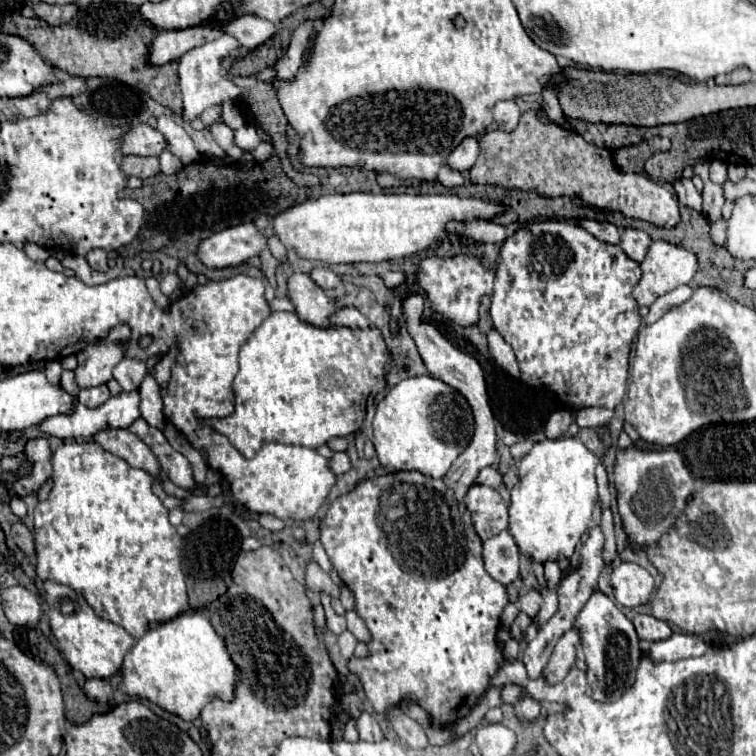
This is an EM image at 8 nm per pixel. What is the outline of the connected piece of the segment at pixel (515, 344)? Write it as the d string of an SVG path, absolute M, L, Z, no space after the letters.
M549 219L549 221L539 221L539 223L531 223L523 229L519 229L517 233L513 233L505 245L501 247L501 257L499 257L499 265L497 265L497 279L495 279L495 289L491 295L491 319L495 329L503 335L503 339L513 347L515 355L517 355L517 363L521 369L521 379L527 385L533 387L549 387L553 393L559 393L559 397L577 409L585 409L585 407L605 407L605 409L615 409L625 395L627 389L627 369L629 369L629 351L631 351L631 341L641 325L641 315L639 315L639 305L637 301L631 297L633 287L639 283L641 279L641 269L639 263L629 259L623 249L619 245L611 245L611 243L603 243L599 239L595 239L591 233L587 233L583 227L567 223L567 221L557 221L557 219Z

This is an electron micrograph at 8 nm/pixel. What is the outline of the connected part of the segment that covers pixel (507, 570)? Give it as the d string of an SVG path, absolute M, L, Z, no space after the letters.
M509 531L483 541L483 561L489 575L503 585L519 577L519 551Z

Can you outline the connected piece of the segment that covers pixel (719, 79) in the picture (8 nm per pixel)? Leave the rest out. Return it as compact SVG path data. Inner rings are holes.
M737 69L737 71L727 73L727 75L717 75L715 83L717 85L741 85L741 83L751 81L751 79L753 79L753 75L747 69Z

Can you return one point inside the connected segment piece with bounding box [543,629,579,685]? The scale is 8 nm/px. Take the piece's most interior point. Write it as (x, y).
(563, 656)

